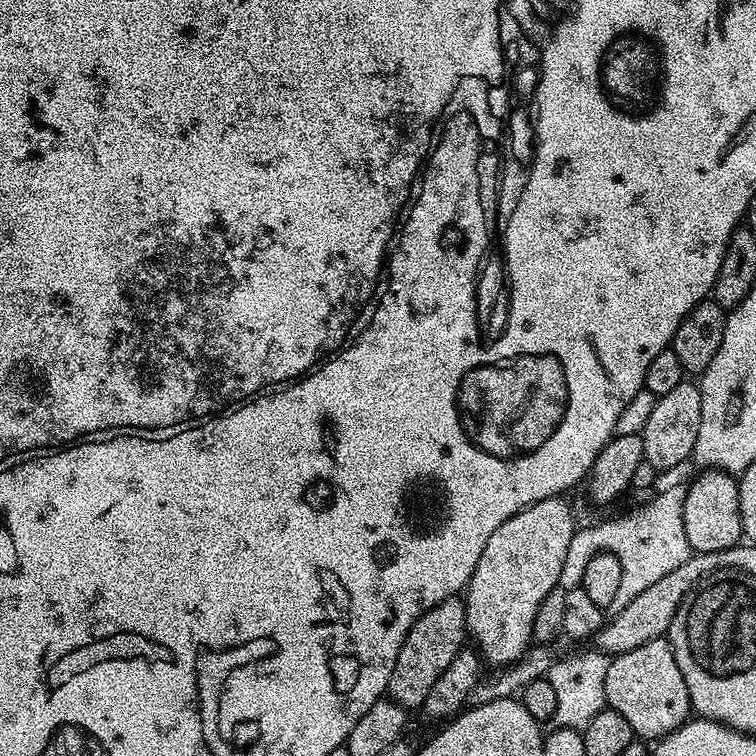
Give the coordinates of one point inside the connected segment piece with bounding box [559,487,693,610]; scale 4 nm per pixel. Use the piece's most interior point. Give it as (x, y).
(649, 542)

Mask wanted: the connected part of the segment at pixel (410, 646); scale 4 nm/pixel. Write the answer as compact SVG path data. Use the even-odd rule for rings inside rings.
M449 598L438 602L430 610L426 610L410 626L406 634L406 642L402 642L402 650L398 650L398 662L390 674L387 699L393 700L406 710L419 709L423 705L426 694L430 694L430 686L438 682L442 670L454 662L460 649L465 647L468 627L466 626L466 610L460 598Z

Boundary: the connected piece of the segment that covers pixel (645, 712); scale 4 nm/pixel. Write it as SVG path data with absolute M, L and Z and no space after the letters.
M661 638L646 642L646 646L638 646L638 650L623 652L620 656L611 657L606 670L606 690L604 699L607 707L613 708L626 722L630 722L633 733L648 742L655 742L669 736L675 728L681 728L692 712L690 694L686 690L686 678L682 678L682 670L678 670L678 662L674 662L674 650L667 639Z

